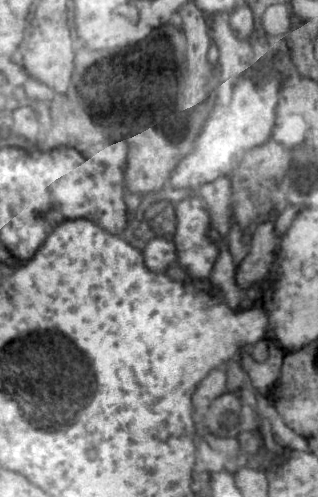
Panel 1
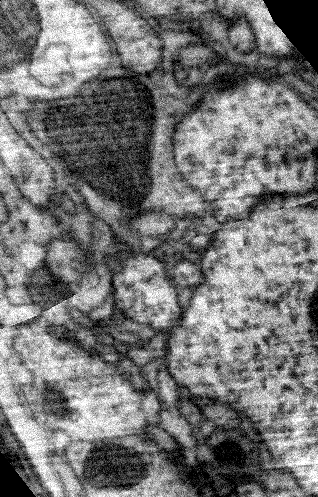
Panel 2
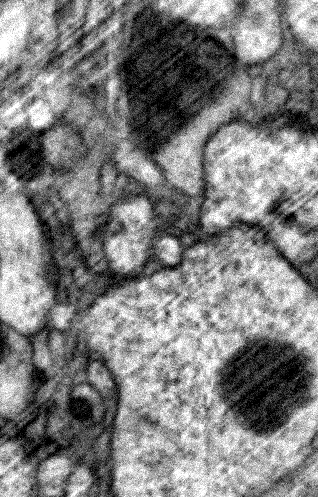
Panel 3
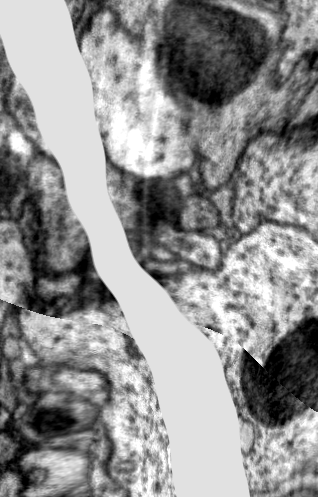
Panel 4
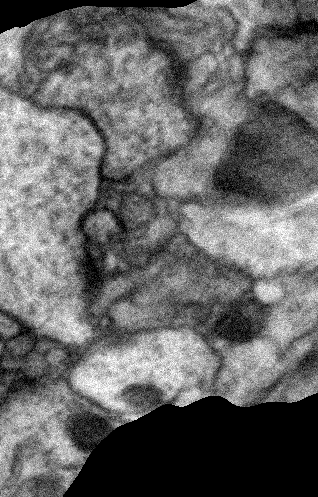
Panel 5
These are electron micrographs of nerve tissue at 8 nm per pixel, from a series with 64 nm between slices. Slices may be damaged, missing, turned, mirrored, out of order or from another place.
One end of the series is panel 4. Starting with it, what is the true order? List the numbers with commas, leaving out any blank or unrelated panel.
4, 5, 1, 3, 2

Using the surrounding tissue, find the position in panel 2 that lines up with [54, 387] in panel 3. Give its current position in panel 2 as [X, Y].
[194, 454]

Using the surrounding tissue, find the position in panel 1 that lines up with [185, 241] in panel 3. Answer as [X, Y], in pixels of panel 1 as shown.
[138, 244]

